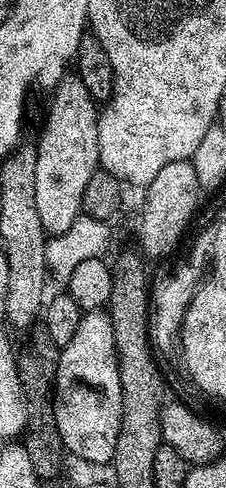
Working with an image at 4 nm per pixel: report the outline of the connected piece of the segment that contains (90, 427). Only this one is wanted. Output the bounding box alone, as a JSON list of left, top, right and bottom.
[53,309,123,463]

